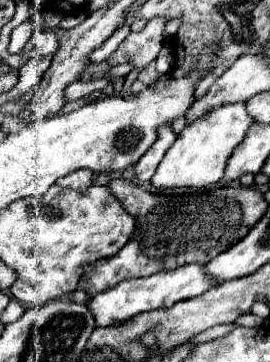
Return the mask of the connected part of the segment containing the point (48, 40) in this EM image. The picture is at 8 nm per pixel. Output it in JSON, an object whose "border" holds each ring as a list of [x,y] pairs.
{"border":[[[38,32],[34,50],[28,50],[24,54],[26,54],[26,60],[30,60],[34,56],[44,58],[44,56],[54,56],[58,52],[58,48],[60,48],[60,44],[58,44],[58,38],[54,32]]]}

